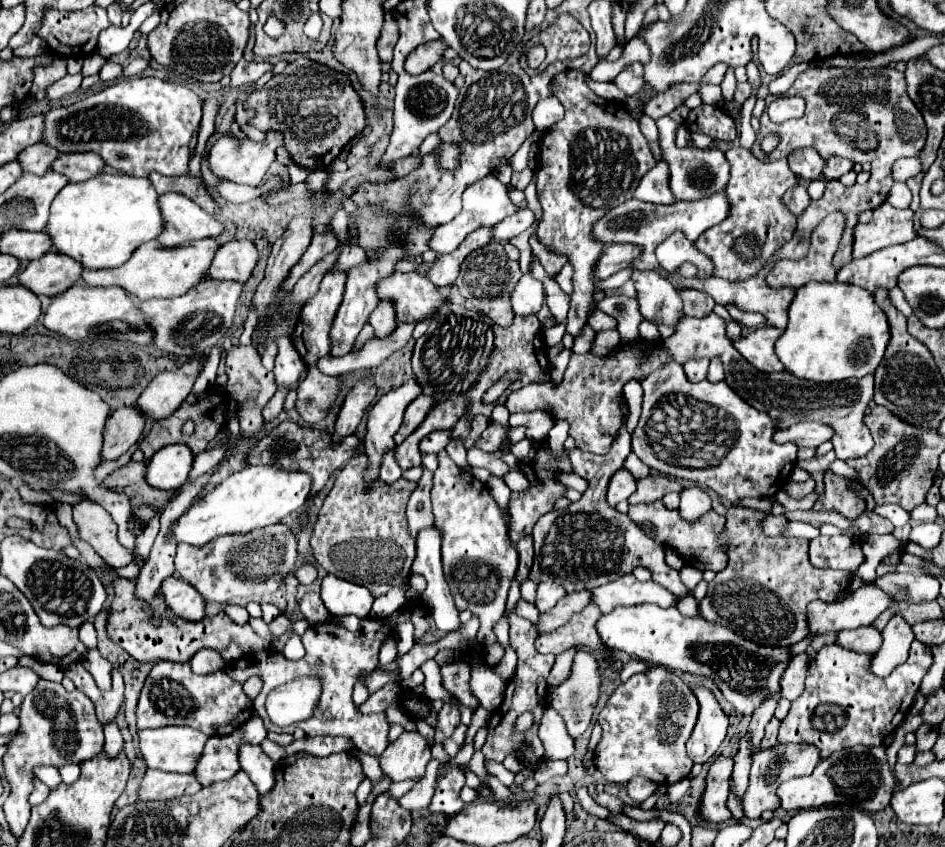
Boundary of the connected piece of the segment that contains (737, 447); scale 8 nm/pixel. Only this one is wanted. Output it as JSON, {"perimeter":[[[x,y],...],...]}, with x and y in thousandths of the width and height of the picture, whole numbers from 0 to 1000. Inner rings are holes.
{"perimeter":[[[710,425],[704,432],[689,439],[678,451],[678,456],[680,456],[680,489],[676,503],[672,505],[668,527],[670,534],[676,538],[676,543],[683,545],[689,555],[748,574],[757,579],[761,586],[769,588],[774,595],[778,595],[786,586],[816,588],[824,579],[829,579],[829,574],[837,562],[837,555],[841,553],[843,527],[839,522],[820,524],[816,519],[820,510],[818,496],[810,486],[803,486],[788,472],[784,472],[767,451],[754,453],[750,449],[744,449],[733,453],[727,449],[723,432]]]}

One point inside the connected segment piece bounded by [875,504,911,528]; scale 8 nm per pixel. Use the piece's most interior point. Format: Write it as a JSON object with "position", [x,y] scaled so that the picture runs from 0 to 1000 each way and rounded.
{"position":[948,607]}

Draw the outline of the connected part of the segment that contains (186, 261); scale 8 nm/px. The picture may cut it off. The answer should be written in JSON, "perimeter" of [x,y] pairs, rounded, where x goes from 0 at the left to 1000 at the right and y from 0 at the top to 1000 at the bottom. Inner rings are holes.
{"perimeter":[[[215,281],[215,283],[202,283],[194,290],[185,293],[175,293],[166,283],[158,283],[156,288],[149,288],[139,307],[130,312],[130,316],[113,316],[105,321],[88,319],[86,328],[92,338],[128,338],[139,352],[143,354],[158,354],[158,352],[177,352],[177,349],[192,349],[206,335],[215,331],[219,323],[219,316],[230,298],[230,286],[225,281]]]}

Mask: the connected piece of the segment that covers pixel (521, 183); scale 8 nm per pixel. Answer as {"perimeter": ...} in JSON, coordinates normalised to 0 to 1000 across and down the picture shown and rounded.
{"perimeter":[[[556,198],[556,201],[551,201],[551,203],[543,203],[541,217],[547,220],[549,224],[556,224],[558,217],[562,215],[562,210],[564,210],[564,201],[562,201],[562,198]]]}

